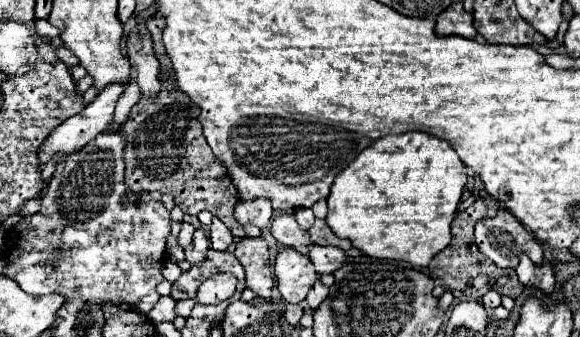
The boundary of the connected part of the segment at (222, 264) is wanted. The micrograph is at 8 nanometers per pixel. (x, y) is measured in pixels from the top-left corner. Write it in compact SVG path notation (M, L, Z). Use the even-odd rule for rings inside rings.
M214 249L208 251L208 257L214 257L214 261L212 261L212 267L216 267L214 273L234 273L234 277L238 279L238 289L236 289L234 297L228 299L228 301L240 299L240 293L246 287L244 285L244 269L240 267L240 261L232 253L226 253L226 251L220 253L220 251L214 251Z

